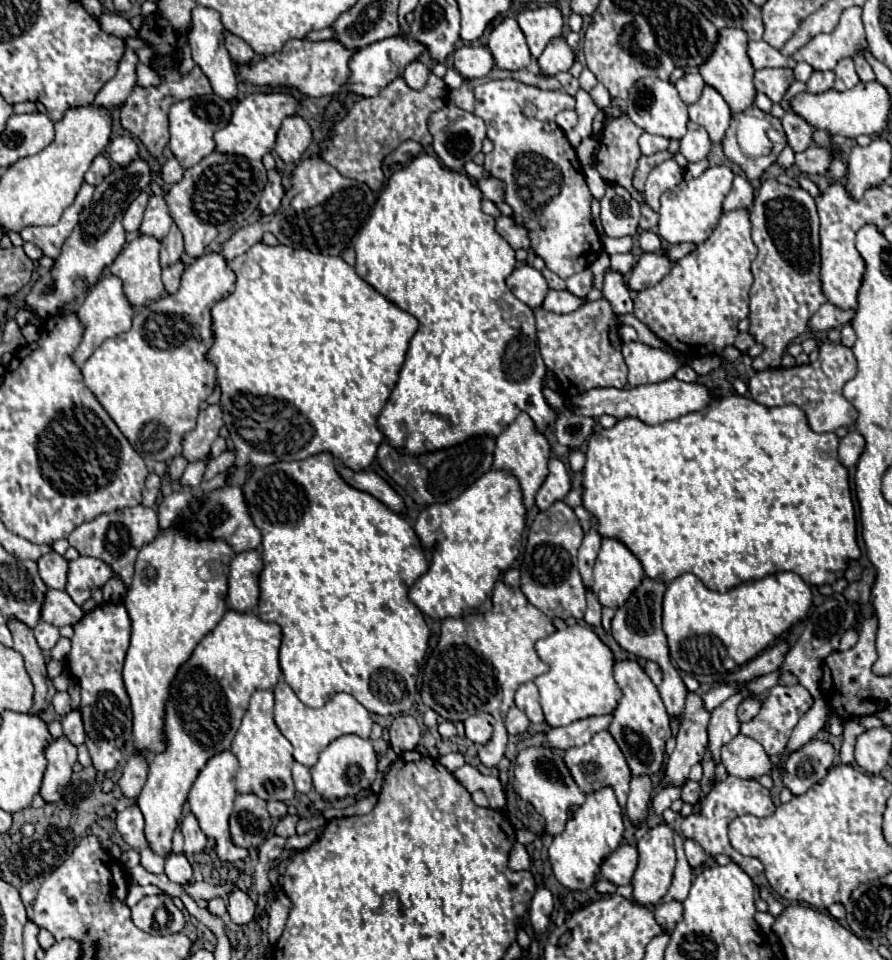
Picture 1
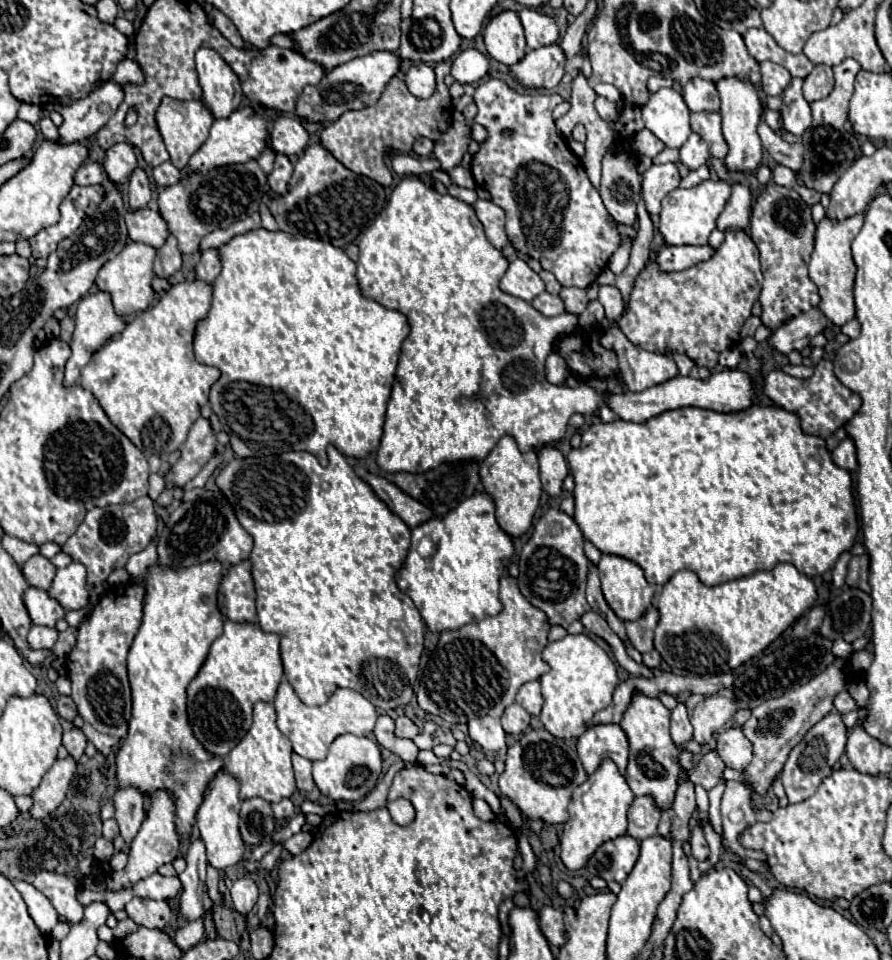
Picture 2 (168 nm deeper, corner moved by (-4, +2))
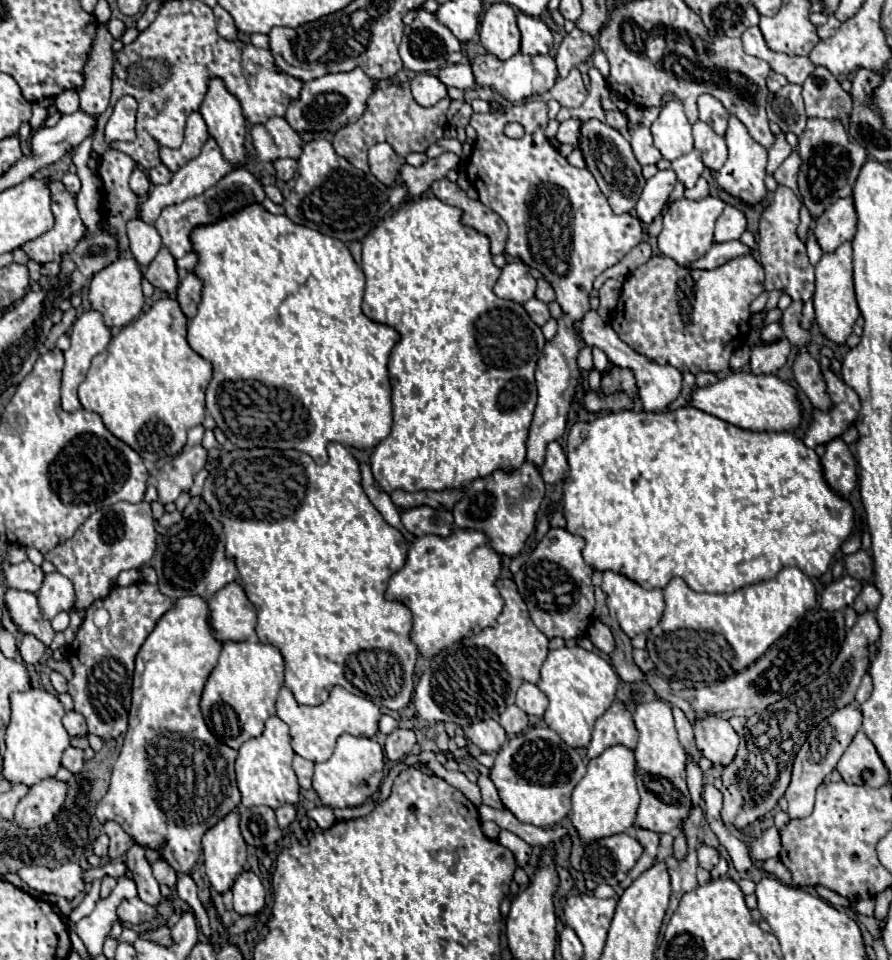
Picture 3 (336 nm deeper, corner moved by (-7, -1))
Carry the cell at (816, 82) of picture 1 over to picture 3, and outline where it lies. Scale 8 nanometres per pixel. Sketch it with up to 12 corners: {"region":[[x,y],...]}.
{"region":[[818,66],[804,82],[808,118],[844,120],[852,98]]}

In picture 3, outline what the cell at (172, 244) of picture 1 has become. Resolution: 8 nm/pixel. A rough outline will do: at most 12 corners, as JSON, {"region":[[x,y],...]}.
{"region":[[160,248],[146,280],[174,294],[178,272],[172,254]]}

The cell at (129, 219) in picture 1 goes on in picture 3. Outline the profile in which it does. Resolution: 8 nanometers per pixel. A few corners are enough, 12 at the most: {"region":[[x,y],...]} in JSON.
{"region":[[136,168],[130,176],[130,188],[140,196],[148,196],[150,180],[146,172]]}

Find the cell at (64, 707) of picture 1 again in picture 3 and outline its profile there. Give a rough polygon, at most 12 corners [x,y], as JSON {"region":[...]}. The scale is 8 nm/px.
{"region":[[66,712],[64,728],[70,736],[86,736],[84,716]]}

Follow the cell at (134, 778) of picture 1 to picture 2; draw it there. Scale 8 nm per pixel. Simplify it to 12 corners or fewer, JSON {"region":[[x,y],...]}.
{"region":[[117,789],[115,819],[131,843],[145,819],[143,793]]}

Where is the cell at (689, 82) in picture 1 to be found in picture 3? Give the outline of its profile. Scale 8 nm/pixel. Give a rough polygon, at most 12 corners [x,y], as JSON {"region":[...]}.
{"region":[[710,94],[698,98],[700,120],[716,134],[728,128],[728,110]]}

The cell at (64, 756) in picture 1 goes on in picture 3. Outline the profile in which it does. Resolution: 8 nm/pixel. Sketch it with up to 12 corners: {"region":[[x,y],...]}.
{"region":[[46,778],[18,802],[20,828],[48,824],[62,808],[68,786]]}

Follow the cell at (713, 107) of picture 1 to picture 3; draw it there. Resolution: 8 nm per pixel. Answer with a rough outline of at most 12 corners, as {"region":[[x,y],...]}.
{"region":[[706,122],[692,126],[694,148],[710,170],[728,158],[726,142]]}

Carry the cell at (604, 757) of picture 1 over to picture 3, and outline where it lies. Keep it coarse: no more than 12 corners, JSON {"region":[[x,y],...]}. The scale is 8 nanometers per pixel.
{"region":[[616,700],[594,724],[588,758],[636,748],[632,712]]}

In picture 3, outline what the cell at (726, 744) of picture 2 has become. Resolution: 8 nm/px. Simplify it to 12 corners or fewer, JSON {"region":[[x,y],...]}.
{"region":[[710,714],[692,724],[702,756],[732,762],[738,734],[728,720]]}

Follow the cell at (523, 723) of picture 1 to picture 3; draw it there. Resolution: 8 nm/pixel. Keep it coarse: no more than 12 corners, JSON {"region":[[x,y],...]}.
{"region":[[516,704],[500,714],[500,726],[514,736],[528,726],[528,716]]}

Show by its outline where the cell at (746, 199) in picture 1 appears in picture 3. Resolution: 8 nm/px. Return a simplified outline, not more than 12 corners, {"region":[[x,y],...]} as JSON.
{"region":[[726,206],[716,220],[714,242],[740,238],[746,218],[740,210]]}

